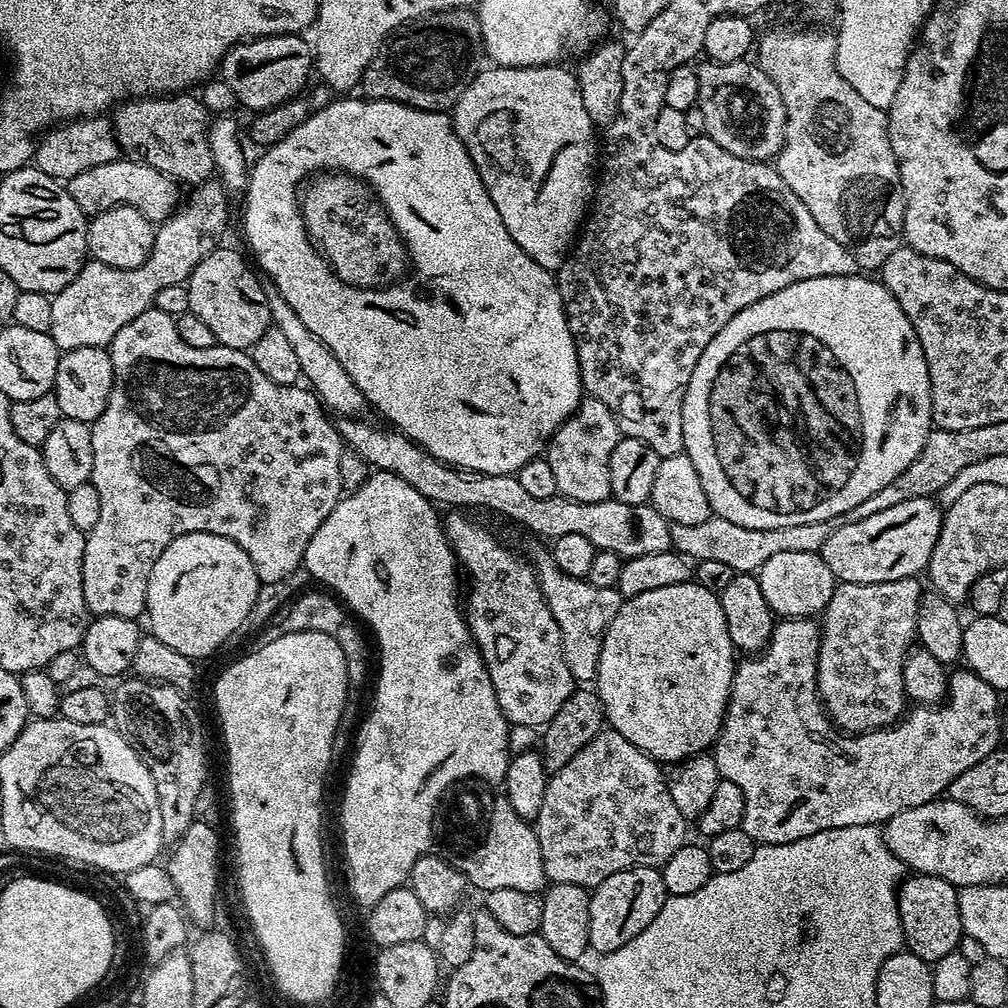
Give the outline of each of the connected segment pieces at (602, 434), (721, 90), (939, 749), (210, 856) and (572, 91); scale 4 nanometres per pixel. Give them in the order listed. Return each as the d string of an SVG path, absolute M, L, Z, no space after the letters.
M585 395L574 410L574 414L570 418L566 418L566 422L562 422L562 426L558 426L558 430L546 445L546 459L550 462L555 480L558 481L559 495L579 504L602 502L609 499L612 494L610 490L610 454L614 454L614 446L618 446L621 438L620 427L614 414L610 414L610 406L606 406L606 402L598 402L598 398Z
M745 58L738 62L713 64L704 62L696 68L698 74L698 105L706 118L706 134L722 150L738 154L747 160L775 161L784 145L786 106L778 86L760 69L759 63Z
M784 618L773 627L772 636L768 639L766 647L759 654L752 654L741 659L736 666L728 699L728 709L724 711L724 724L716 736L714 755L721 777L734 782L734 786L738 786L738 790L742 790L742 798L746 798L742 827L746 830L746 834L750 834L750 838L756 841L757 845L798 842L798 838L806 838L810 834L818 834L822 830L834 830L842 826L883 825L890 818L894 818L894 814L898 814L902 810L910 810L914 806L922 806L926 802L943 797L947 793L950 782L954 782L954 778L958 778L958 774L970 770L970 766L982 762L982 758L986 758L1001 747L1001 697L996 689L991 688L986 682L982 682L982 678L978 678L978 674L971 670L953 671L949 675L948 695L943 702L935 706L913 707L913 712L912 709L905 711L902 719L893 724L891 728L879 728L873 732L845 735L829 720L828 713L820 703L820 693L816 691L816 659L819 649L820 624L815 619L790 620Z
M203 818L192 821L190 830L182 834L182 838L171 849L172 857L166 860L170 878L174 878L174 886L178 893L179 903L193 925L204 924L216 916L216 887L220 884L220 836Z
M559 63L537 68L485 67L450 109L454 130L466 146L490 202L494 202L502 223L510 230L510 238L538 266L553 274L560 271L581 231L594 199L594 173L598 168L598 132L590 122L590 114L586 114L576 73L560 67Z

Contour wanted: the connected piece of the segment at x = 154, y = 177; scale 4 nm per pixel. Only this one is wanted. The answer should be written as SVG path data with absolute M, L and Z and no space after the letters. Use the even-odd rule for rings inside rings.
M129 158L102 162L102 166L90 166L90 170L82 170L82 174L74 174L74 178L67 180L66 187L70 198L78 202L84 215L89 218L125 204L141 212L147 220L163 222L176 211L182 200L181 185L175 179L154 166Z

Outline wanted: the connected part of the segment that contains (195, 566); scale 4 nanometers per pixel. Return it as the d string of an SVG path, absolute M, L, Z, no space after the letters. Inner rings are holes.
M195 532L175 536L162 550L162 558L154 562L154 570L150 570L148 583L148 602L146 605L146 621L151 635L158 637L170 650L178 650L178 654L188 656L194 662L200 662L203 656L216 652L236 631L248 623L248 615L258 598L261 583L254 570L254 562L230 538L218 534Z

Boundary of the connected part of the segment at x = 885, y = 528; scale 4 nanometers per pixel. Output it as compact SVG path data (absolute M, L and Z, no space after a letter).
M933 497L910 498L906 502L898 502L898 506L878 510L878 514L870 514L870 518L858 518L858 522L837 523L819 553L841 584L846 582L866 582L867 584L898 582L898 578L919 577L927 569L930 554L934 554L934 544L938 542L938 534L942 530L943 521L944 512Z

